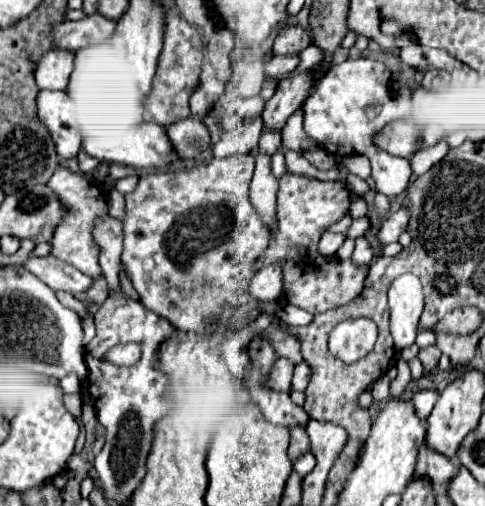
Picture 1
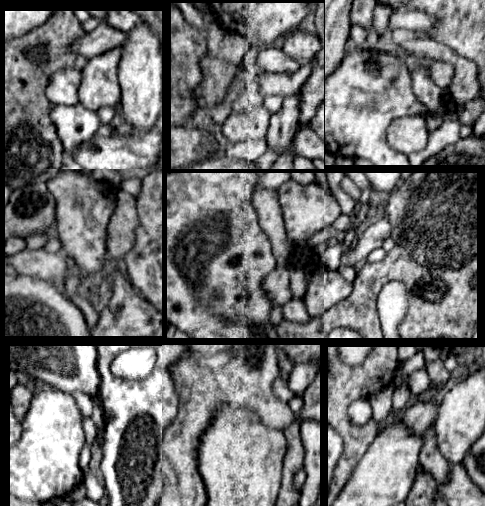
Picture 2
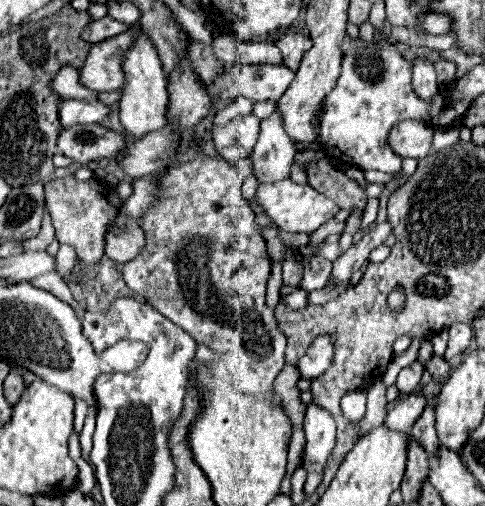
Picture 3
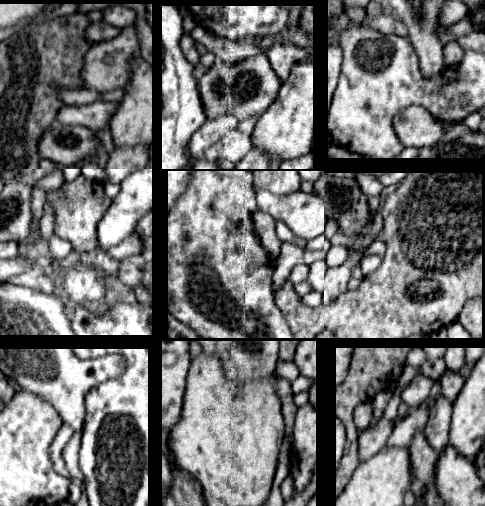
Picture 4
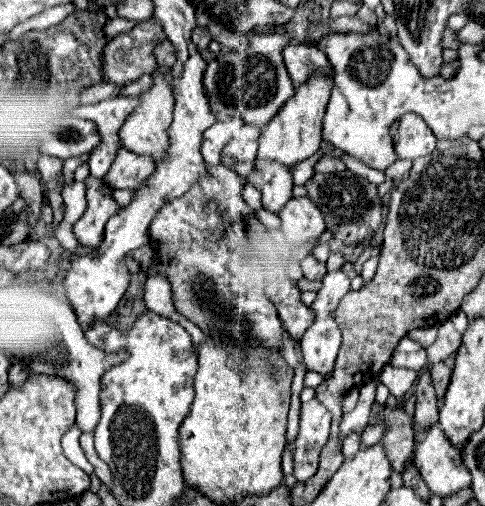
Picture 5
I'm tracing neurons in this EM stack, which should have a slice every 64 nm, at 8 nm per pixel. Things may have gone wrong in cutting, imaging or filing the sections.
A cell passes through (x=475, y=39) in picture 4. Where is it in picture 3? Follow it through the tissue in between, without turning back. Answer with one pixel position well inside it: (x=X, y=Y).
(x=465, y=63)

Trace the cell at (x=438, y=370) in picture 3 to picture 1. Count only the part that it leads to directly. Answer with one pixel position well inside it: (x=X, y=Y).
(x=430, y=357)

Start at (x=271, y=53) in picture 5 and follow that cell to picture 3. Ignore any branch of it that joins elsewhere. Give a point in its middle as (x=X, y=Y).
(x=259, y=82)

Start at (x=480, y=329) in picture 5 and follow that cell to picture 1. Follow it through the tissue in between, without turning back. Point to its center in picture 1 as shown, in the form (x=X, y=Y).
(x=459, y=411)

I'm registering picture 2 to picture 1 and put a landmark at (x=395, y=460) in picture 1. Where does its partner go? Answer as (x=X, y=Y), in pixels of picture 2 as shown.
(x=399, y=470)

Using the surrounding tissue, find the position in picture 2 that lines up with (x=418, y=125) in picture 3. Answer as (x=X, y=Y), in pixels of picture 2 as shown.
(x=419, y=121)

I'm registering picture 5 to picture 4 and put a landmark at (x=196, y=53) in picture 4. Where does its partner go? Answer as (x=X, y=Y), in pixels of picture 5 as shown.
(x=206, y=48)

